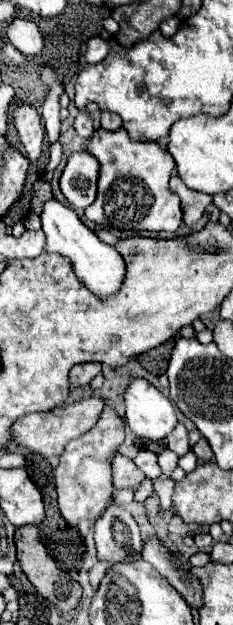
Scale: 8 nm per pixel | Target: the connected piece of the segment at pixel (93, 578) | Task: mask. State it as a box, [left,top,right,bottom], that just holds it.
[89,560,113,591]

